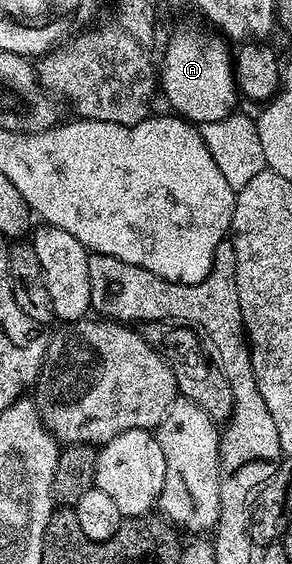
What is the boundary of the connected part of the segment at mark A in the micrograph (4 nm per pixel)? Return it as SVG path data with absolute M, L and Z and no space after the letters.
M184 28L173 32L168 44L162 49L162 56L158 64L158 88L168 99L168 104L175 115L197 125L204 123L219 122L234 112L237 107L238 89L235 74L233 72L233 53L228 48L219 35L203 36L200 32L195 32L192 28Z

